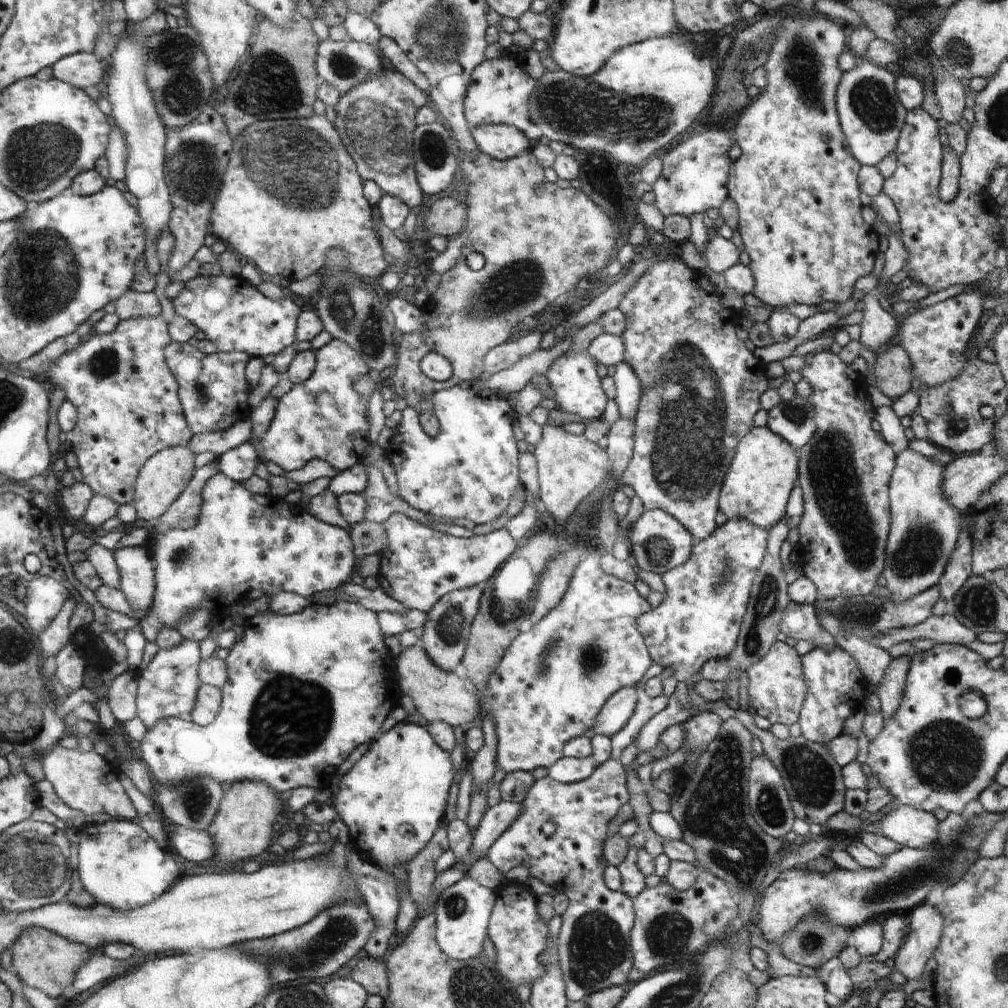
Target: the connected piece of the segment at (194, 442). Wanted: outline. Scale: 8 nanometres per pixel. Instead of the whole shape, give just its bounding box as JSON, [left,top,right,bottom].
[187,418,251,456]

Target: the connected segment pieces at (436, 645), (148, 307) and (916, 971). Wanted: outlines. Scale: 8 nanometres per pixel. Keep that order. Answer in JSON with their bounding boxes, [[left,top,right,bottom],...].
[[418,584,486,672],[117,289,164,320],[895,905,944,981]]

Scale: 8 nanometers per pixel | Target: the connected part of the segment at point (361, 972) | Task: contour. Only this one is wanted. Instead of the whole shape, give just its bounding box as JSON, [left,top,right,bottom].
[352,953,389,998]

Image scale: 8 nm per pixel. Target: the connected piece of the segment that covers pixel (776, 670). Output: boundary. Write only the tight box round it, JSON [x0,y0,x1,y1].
[747,641,810,724]

